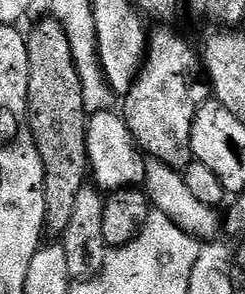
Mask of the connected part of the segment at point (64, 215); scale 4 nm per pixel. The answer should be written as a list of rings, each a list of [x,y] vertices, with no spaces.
[[[43,17],[30,32],[26,32],[27,52],[29,53],[29,93],[27,94],[27,124],[31,130],[33,141],[37,145],[37,153],[41,153],[43,162],[43,192],[45,193],[45,227],[53,236],[62,236],[69,229],[69,221],[73,216],[73,205],[76,204],[77,193],[89,179],[87,160],[87,120],[88,112],[83,109],[83,86],[81,77],[73,61],[73,49],[69,45],[69,37],[65,29],[56,19]]]

